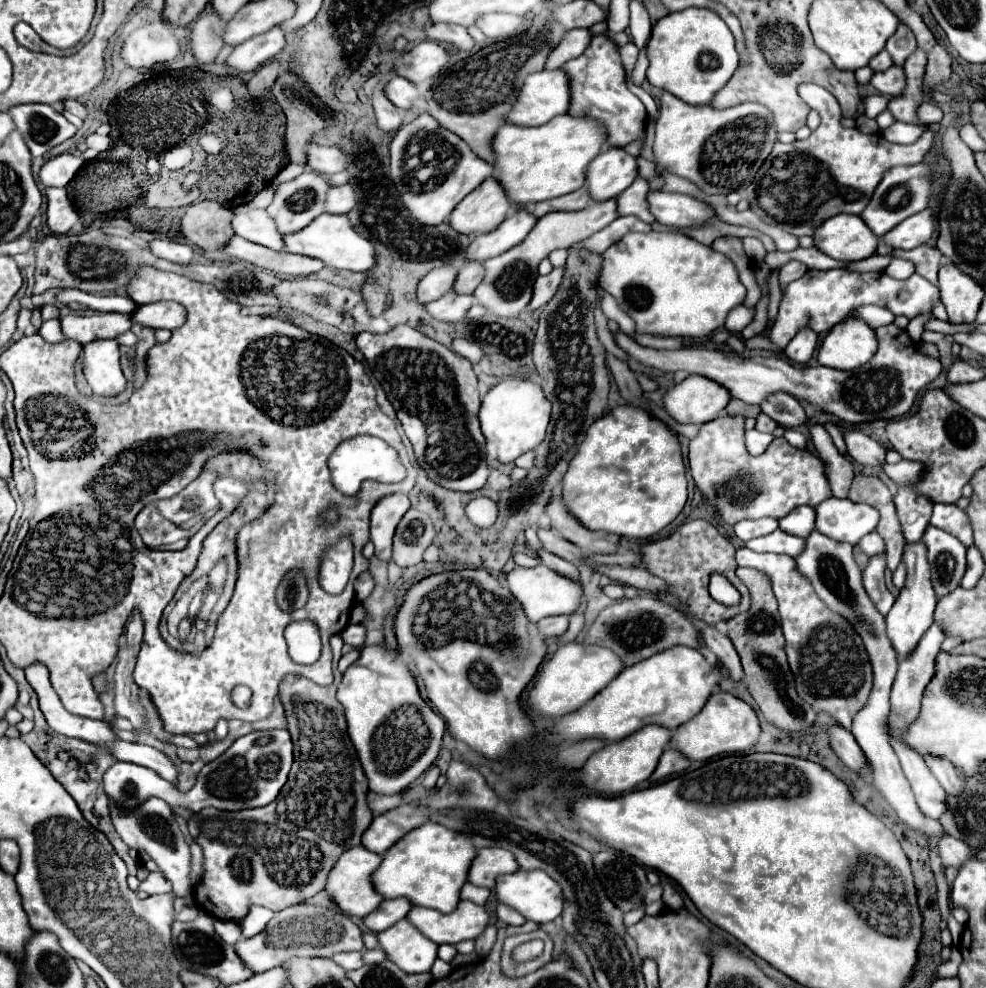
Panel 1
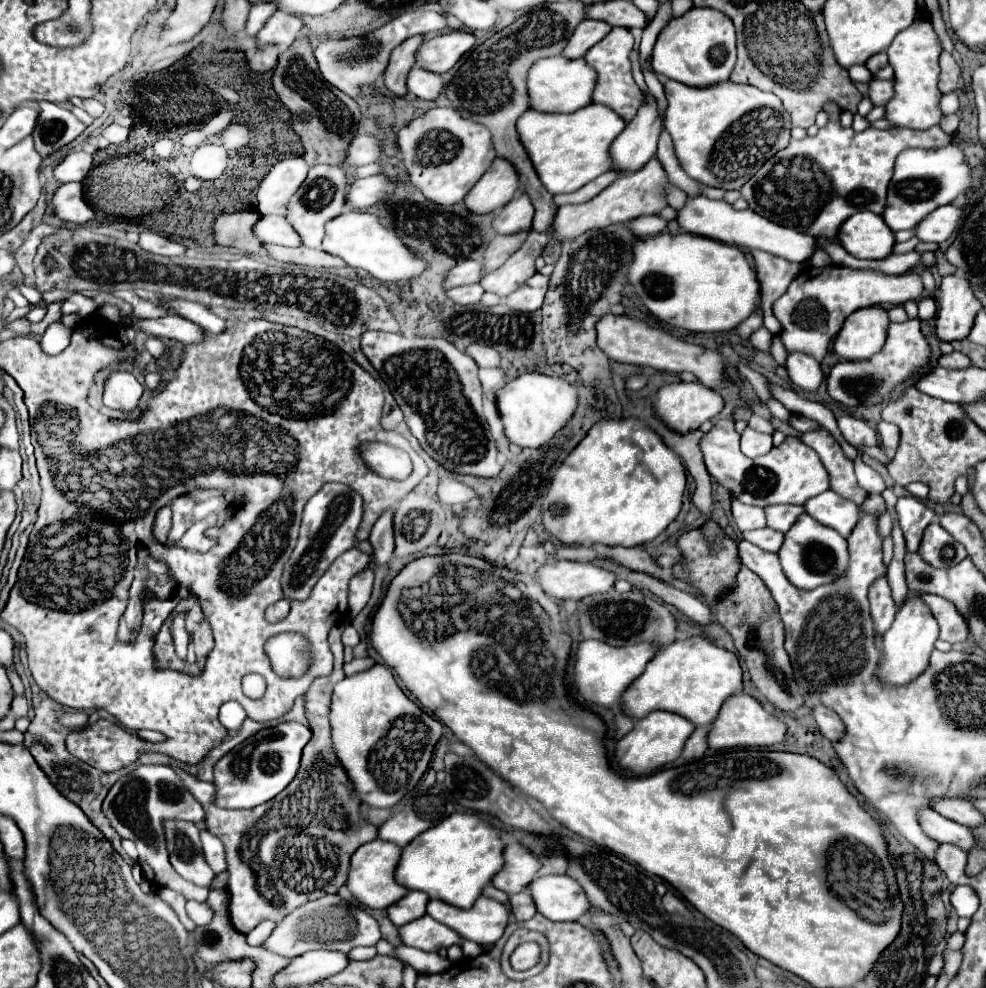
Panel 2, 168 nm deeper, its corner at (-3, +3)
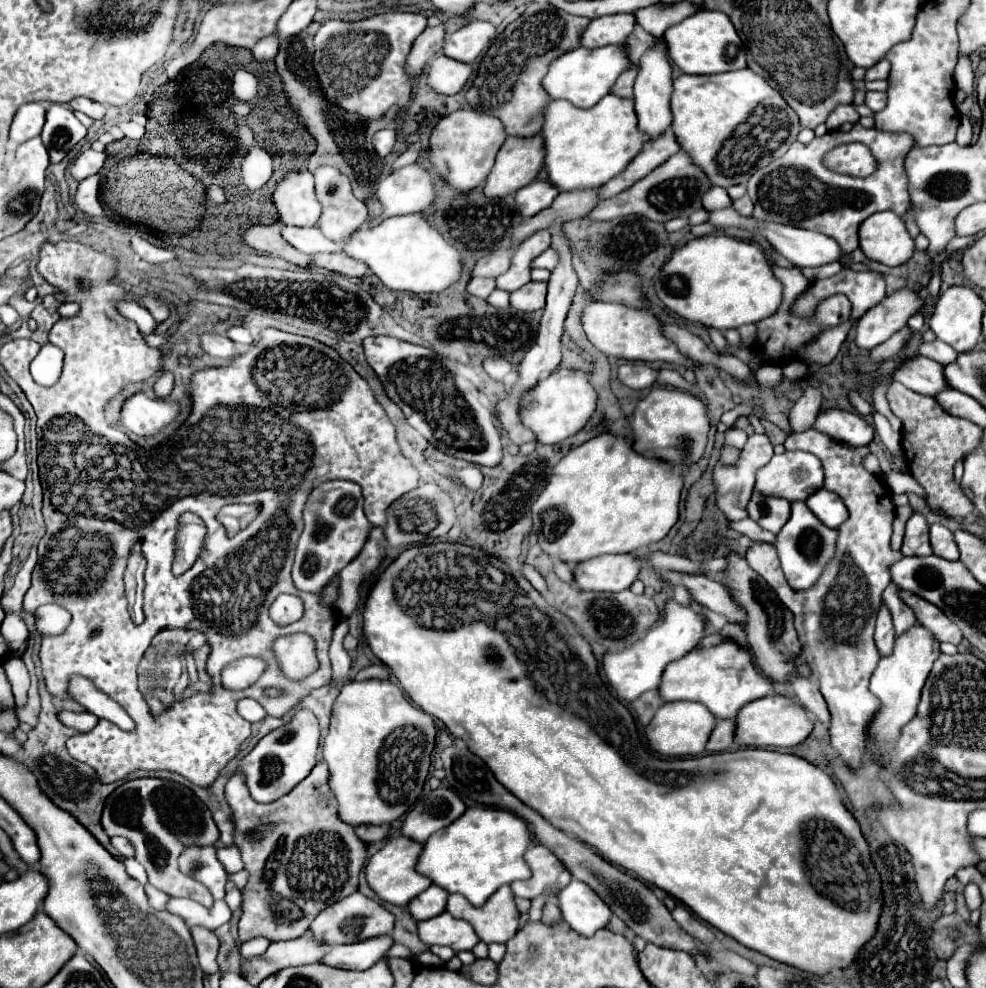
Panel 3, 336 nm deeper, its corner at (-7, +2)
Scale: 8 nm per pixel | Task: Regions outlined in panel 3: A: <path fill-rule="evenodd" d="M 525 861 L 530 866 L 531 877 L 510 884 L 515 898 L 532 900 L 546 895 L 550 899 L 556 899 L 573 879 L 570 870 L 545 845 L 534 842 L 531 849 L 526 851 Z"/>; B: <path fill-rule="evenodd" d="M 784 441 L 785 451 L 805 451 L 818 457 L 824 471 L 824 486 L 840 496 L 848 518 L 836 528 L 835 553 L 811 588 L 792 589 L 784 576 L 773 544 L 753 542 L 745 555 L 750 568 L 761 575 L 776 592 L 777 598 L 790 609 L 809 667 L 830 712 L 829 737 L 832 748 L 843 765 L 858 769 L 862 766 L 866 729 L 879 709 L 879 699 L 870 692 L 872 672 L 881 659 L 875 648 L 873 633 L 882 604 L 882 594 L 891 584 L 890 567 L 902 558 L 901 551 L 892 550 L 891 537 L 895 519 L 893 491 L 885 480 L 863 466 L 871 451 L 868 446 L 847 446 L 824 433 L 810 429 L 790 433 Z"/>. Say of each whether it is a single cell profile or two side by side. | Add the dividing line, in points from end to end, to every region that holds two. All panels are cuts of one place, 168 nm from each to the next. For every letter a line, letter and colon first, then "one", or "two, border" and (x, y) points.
A: one
B: one

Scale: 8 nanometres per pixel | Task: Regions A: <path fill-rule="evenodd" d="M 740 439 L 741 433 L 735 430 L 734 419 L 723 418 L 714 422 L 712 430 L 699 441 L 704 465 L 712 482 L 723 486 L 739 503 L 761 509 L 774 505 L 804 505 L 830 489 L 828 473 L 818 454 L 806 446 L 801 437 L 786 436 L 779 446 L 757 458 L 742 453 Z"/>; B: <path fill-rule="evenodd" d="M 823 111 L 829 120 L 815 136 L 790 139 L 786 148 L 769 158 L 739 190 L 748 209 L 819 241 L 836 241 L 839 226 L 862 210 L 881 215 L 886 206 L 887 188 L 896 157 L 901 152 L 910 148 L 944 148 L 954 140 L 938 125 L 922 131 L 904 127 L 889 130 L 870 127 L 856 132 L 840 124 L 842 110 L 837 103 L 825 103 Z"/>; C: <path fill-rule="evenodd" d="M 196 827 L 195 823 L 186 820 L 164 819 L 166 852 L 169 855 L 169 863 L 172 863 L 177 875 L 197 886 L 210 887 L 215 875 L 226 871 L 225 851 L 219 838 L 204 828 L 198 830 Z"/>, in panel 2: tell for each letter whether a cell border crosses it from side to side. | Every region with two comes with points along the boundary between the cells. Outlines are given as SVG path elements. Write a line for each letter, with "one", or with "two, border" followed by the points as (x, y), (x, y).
A: one
B: one
C: two, border (199, 830), (202, 855), (215, 874)

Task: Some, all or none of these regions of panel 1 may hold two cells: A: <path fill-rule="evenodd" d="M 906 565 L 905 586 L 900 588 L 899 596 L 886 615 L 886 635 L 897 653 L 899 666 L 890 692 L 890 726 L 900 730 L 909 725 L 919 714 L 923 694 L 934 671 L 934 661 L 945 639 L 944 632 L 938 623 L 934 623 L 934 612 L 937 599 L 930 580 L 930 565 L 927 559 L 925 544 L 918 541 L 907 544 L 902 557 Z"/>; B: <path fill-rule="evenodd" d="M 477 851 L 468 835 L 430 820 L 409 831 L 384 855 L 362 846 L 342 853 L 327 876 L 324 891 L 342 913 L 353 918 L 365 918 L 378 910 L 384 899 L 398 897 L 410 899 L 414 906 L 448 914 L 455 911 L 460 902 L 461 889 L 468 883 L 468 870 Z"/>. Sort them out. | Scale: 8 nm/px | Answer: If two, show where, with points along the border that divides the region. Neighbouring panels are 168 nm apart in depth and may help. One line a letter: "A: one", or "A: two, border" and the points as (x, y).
A: two, border (934, 623), (918, 640), (918, 643), (911, 652), (900, 660)
B: two, border (383, 855), (382, 861), (371, 875), (371, 882), (384, 898)

